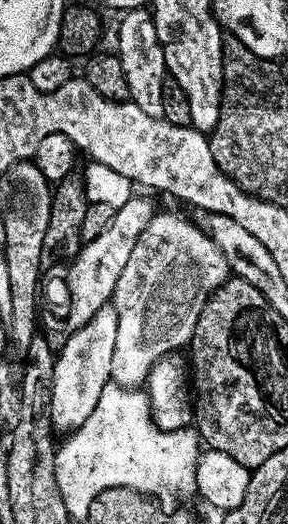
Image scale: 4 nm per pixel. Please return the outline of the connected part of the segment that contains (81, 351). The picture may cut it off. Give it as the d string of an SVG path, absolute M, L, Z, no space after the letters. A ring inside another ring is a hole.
M112 305L101 307L89 321L77 331L68 332L61 351L56 352L53 388L51 389L51 421L58 432L72 433L87 419L91 409L99 403L99 393L110 382L111 353L115 349L117 311Z

